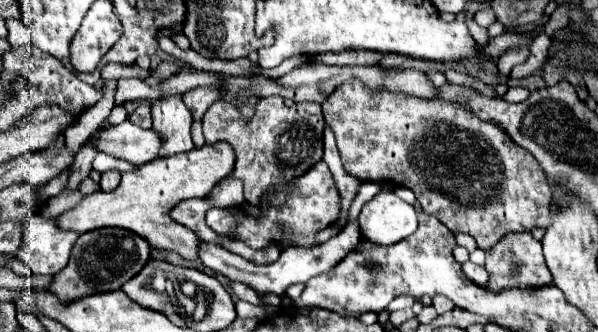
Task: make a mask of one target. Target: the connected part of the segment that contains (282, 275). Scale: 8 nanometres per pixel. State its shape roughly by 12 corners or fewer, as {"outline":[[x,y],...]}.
{"outline":[[358,222],[316,248],[286,248],[258,266],[198,242],[210,270],[258,296],[332,270],[360,242]]}

